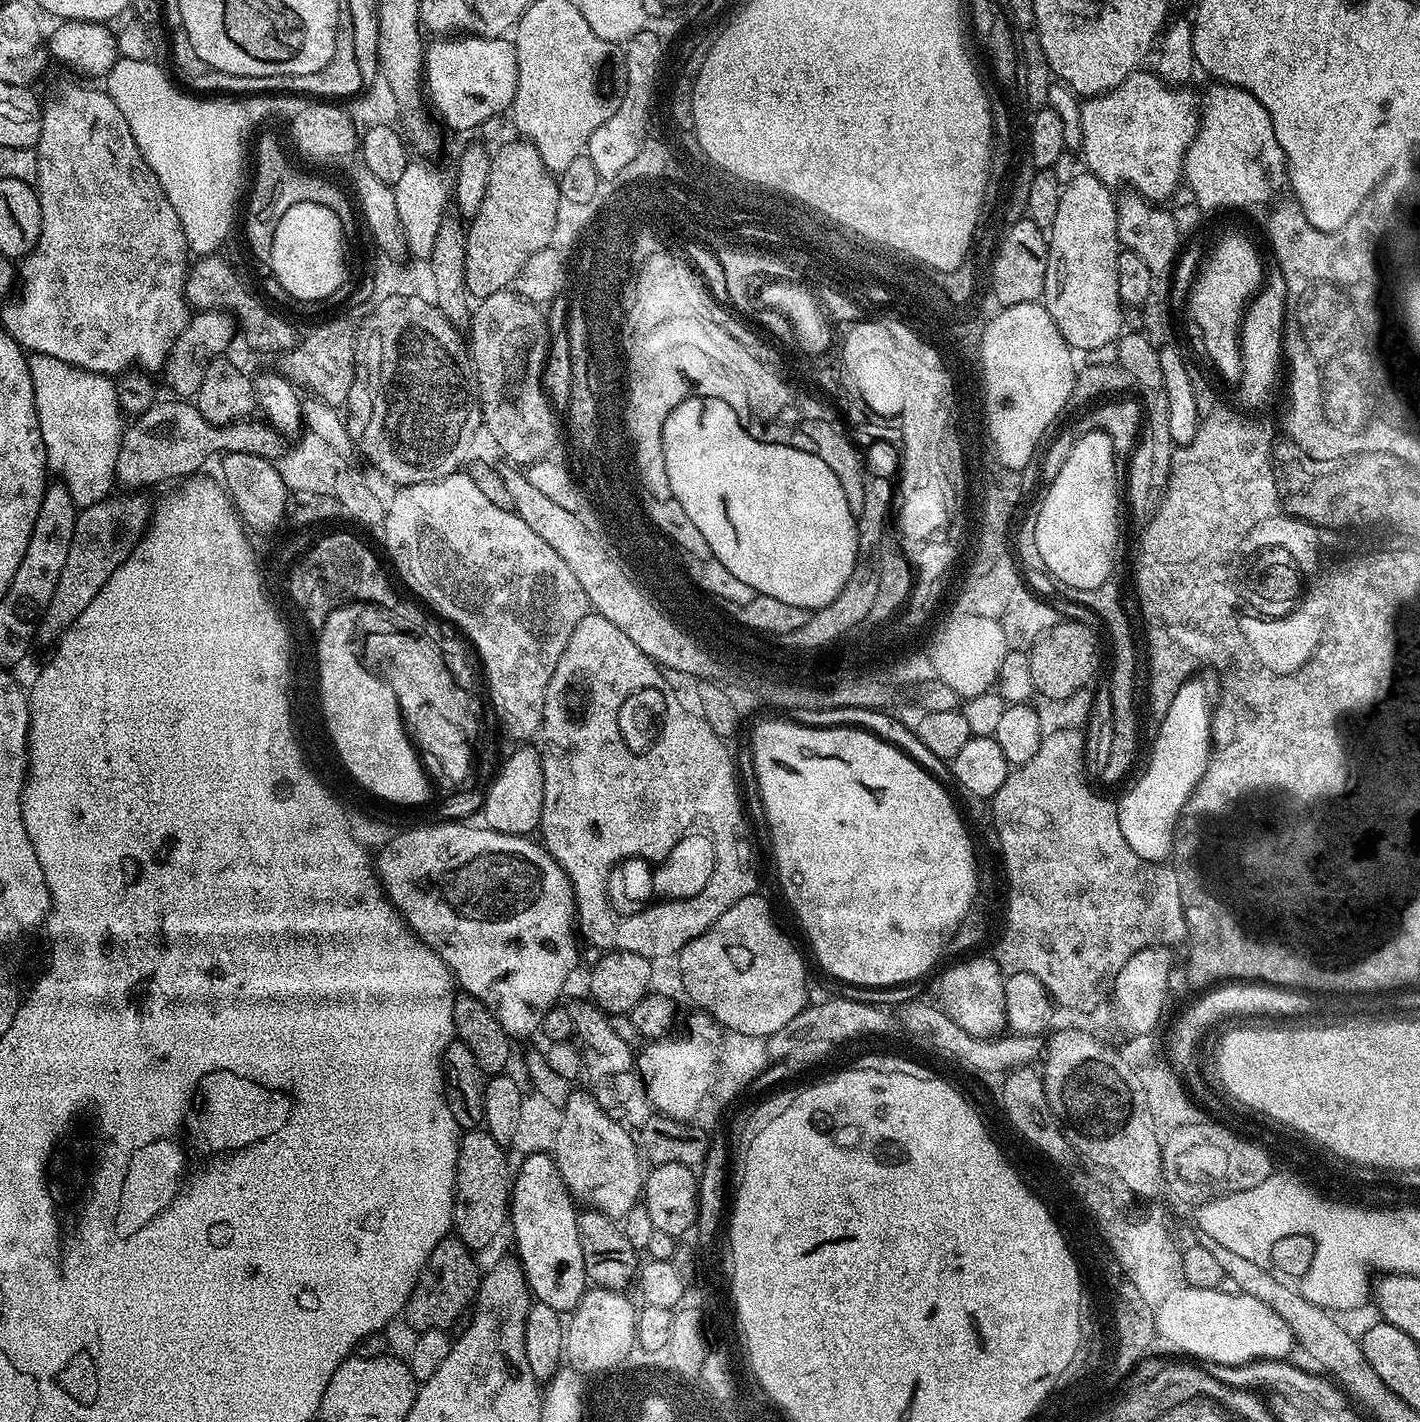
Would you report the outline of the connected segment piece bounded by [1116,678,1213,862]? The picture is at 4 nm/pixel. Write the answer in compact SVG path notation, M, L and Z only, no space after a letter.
M1189 678L1180 685L1180 688L1175 694L1172 695L1171 700L1168 701L1168 708L1162 714L1164 720L1160 724L1160 733L1156 736L1156 745L1152 748L1152 757L1148 760L1148 769L1141 774L1136 780L1136 785L1125 794L1121 800L1118 800L1116 804L1116 817L1118 818L1118 826L1122 830L1122 838L1126 838L1126 842L1130 846L1130 850L1134 850L1134 854L1138 854L1140 860L1155 860L1157 862L1164 862L1171 857L1172 854L1172 837L1176 831L1177 823L1184 811L1186 805L1188 805L1188 799L1192 797L1192 793L1196 790L1196 784L1204 776L1204 771L1208 768L1208 762L1210 759L1210 741L1212 739L1212 722L1213 717L1210 715L1210 708L1208 712L1208 692L1204 689L1204 684L1200 680L1195 678Z

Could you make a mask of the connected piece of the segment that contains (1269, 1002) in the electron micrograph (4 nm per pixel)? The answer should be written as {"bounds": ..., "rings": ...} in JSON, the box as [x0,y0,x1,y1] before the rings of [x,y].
{"bounds":[1168,982,1312,1120],"rings":[[[1228,982],[1209,989],[1199,996],[1202,997],[1186,1007],[1172,1024],[1168,1036],[1168,1052],[1171,1060],[1169,1063],[1199,1107],[1208,1114],[1210,1112],[1211,1117],[1220,1120],[1224,1118],[1222,1117],[1224,1104],[1214,1093],[1209,1092],[1202,1076],[1200,1062],[1196,1059],[1207,1032],[1218,1022],[1234,1016],[1252,1016],[1254,1018],[1260,1016],[1280,1016],[1282,1018],[1302,1016],[1312,1008],[1309,1000],[1311,997],[1298,990],[1277,988],[1276,985],[1259,982]]]}

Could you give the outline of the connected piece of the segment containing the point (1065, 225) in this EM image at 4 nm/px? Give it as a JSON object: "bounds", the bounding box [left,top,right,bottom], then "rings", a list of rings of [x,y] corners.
{"bounds":[1042,170,1122,350],"rings":[[[1087,170],[1064,186],[1058,198],[1058,214],[1054,214],[1048,236],[1050,267],[1042,300],[1073,350],[1106,346],[1122,332],[1122,297],[1116,277],[1118,254],[1122,251],[1117,207],[1113,189]]]}

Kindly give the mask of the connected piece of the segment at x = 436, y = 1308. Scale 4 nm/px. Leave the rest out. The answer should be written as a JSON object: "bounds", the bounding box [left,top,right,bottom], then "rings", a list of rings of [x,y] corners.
{"bounds":[403,1235,482,1333],"rings":[[[455,1235],[445,1236],[430,1254],[422,1274],[418,1274],[418,1282],[404,1304],[403,1319],[408,1319],[408,1324],[416,1328],[417,1333],[432,1331],[435,1328],[448,1330],[451,1324],[465,1312],[473,1303],[477,1288],[482,1279],[481,1269],[476,1269],[476,1260],[473,1253],[457,1240]]]}

